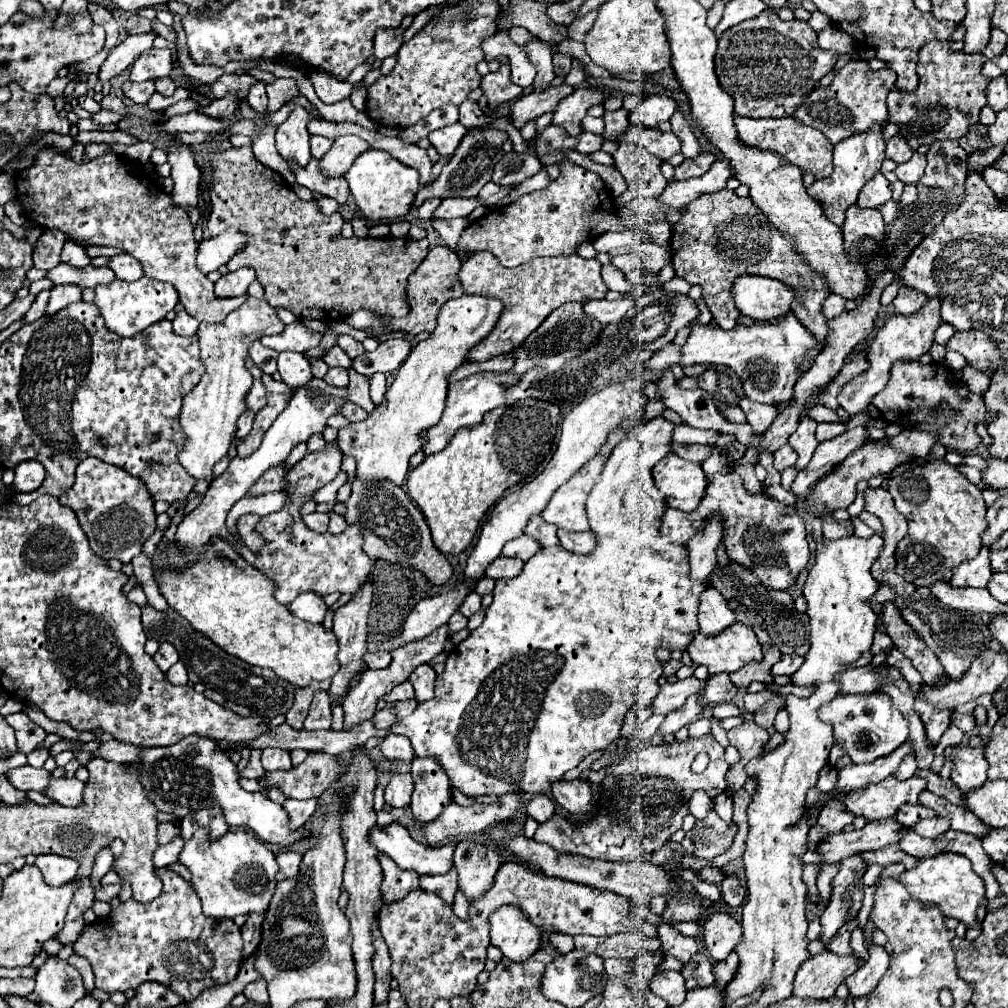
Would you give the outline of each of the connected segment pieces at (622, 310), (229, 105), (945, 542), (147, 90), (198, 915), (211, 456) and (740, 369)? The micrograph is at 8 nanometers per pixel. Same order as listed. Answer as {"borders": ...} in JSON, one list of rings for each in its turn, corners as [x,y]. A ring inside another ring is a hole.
{"borders":[[[[624,296],[620,300],[590,300],[584,304],[584,312],[594,316],[602,324],[616,324],[620,322],[626,312],[634,306],[634,300],[630,296]]],[[[228,92],[224,98],[212,100],[210,106],[200,108],[200,112],[208,114],[208,116],[214,116],[214,118],[218,118],[218,116],[230,116],[230,114],[234,114],[238,110],[240,104],[242,104],[242,100],[236,98],[236,92]]],[[[934,460],[924,466],[914,466],[910,472],[890,478],[888,492],[894,498],[898,512],[908,522],[908,536],[898,542],[896,548],[896,572],[916,584],[916,586],[932,586],[940,580],[948,582],[952,578],[952,570],[960,566],[964,560],[972,560],[980,548],[980,536],[986,530],[986,504],[978,486],[974,486],[964,474],[960,474],[954,466],[944,460]]],[[[126,78],[122,82],[122,92],[126,98],[130,98],[136,104],[144,104],[150,100],[150,96],[156,92],[156,80],[144,80],[144,82],[132,82]]],[[[158,868],[158,876],[164,882],[164,890],[156,900],[148,904],[140,904],[132,898],[120,902],[120,906],[114,908],[108,918],[96,920],[80,934],[80,938],[74,942],[74,952],[92,964],[96,988],[104,992],[126,992],[128,988],[136,988],[142,982],[160,982],[176,990],[176,994],[188,1002],[194,1000],[202,990],[226,984],[236,976],[242,964],[240,928],[232,920],[212,920],[204,916],[200,898],[196,896],[192,884],[182,880],[170,868]]],[[[248,298],[246,304],[236,308],[220,324],[200,324],[200,362],[204,376],[184,396],[180,426],[184,432],[184,444],[178,454],[182,468],[196,480],[212,482],[214,464],[228,454],[228,448],[236,436],[236,422],[248,410],[246,394],[252,388],[252,374],[246,370],[246,358],[250,344],[266,334],[280,334],[284,330],[276,310],[266,300]]],[[[788,312],[776,324],[770,322],[754,322],[752,326],[740,324],[734,330],[720,330],[720,326],[700,324],[694,320],[690,324],[690,334],[682,346],[676,342],[664,344],[664,348],[656,350],[652,358],[644,362],[644,370],[668,370],[670,366],[690,366],[690,364],[714,364],[714,366],[728,366],[732,368],[742,382],[746,396],[754,402],[764,404],[786,404],[792,398],[792,388],[800,378],[802,368],[810,368],[812,360],[806,358],[810,350],[822,352],[828,342],[820,342],[804,328],[804,324]]]]}

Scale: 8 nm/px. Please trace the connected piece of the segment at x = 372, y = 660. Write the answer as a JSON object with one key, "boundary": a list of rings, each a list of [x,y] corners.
{"boundary":[[[376,652],[376,654],[364,654],[364,662],[368,664],[368,668],[380,670],[380,668],[388,668],[388,664],[392,662],[390,652]]]}

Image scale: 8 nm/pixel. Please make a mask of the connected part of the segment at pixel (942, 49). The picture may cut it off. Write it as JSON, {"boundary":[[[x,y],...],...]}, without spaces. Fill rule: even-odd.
{"boundary":[[[932,40],[928,42],[924,48],[918,52],[917,72],[920,76],[920,84],[914,92],[900,92],[894,90],[888,94],[888,116],[890,122],[898,122],[900,126],[900,134],[906,136],[908,144],[916,150],[922,144],[932,144],[934,140],[958,140],[960,136],[964,136],[968,132],[968,128],[972,124],[978,122],[980,110],[986,106],[986,86],[988,86],[988,78],[984,78],[980,74],[980,68],[984,64],[984,56],[982,54],[964,54],[964,52],[954,52],[950,50],[948,42],[940,42],[940,40]]]}

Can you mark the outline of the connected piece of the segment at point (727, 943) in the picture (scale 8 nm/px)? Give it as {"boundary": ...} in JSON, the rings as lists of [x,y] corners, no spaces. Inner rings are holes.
{"boundary":[[[714,912],[704,922],[704,942],[710,956],[722,962],[742,940],[742,926],[730,914]]]}

